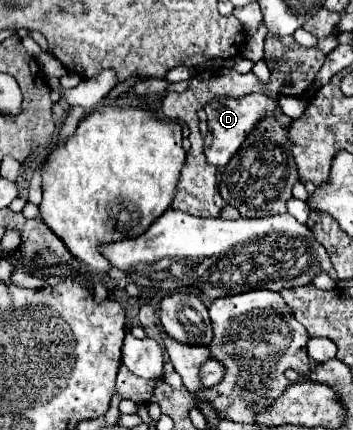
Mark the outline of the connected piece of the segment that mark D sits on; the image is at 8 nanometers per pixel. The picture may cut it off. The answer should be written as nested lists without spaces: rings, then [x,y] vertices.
[[[252,93],[246,97],[236,97],[236,99],[212,99],[206,103],[204,111],[208,115],[208,133],[204,137],[204,155],[206,161],[214,167],[226,165],[232,155],[238,151],[238,147],[244,143],[246,135],[256,127],[258,119],[262,119],[266,113],[274,111],[276,103],[260,93]]]

